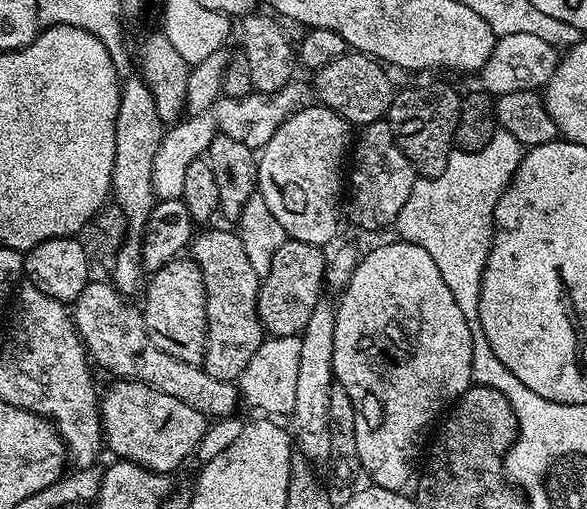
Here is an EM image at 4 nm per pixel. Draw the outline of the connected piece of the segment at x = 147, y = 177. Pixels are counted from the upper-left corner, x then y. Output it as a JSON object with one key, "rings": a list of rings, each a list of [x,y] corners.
{"rings":[[[130,75],[120,82],[120,87],[121,102],[115,121],[115,167],[111,197],[116,208],[120,209],[125,217],[128,236],[112,254],[114,257],[111,284],[124,297],[133,299],[147,284],[147,274],[141,262],[141,234],[145,231],[145,224],[155,204],[151,171],[155,167],[155,155],[159,152],[159,143],[165,137],[167,126],[163,119],[159,119],[155,99],[142,77]]]}

